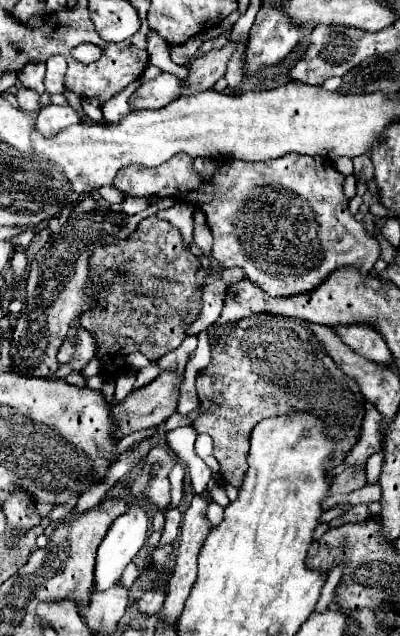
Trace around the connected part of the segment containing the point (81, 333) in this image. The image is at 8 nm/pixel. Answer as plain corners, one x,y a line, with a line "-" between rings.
78,329
78,331
74,333
74,339
76,339
76,351
74,351
74,357
72,357
70,363
58,367
58,371
52,375
54,379
64,379
68,373
84,369
86,363
96,355
98,345
96,345
96,339
92,337
92,333
88,333
86,329

